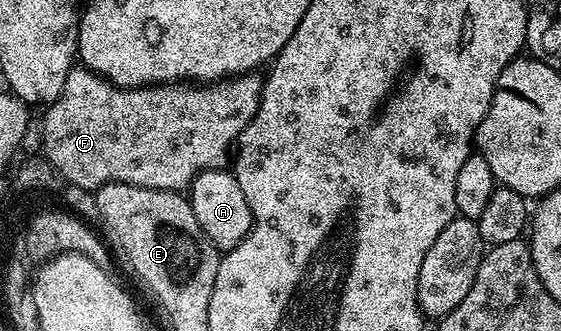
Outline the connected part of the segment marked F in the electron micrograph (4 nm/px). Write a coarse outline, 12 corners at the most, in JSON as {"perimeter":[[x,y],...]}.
{"perimeter":[[73,66],[42,155],[65,184],[187,192],[261,76],[119,87]]}

